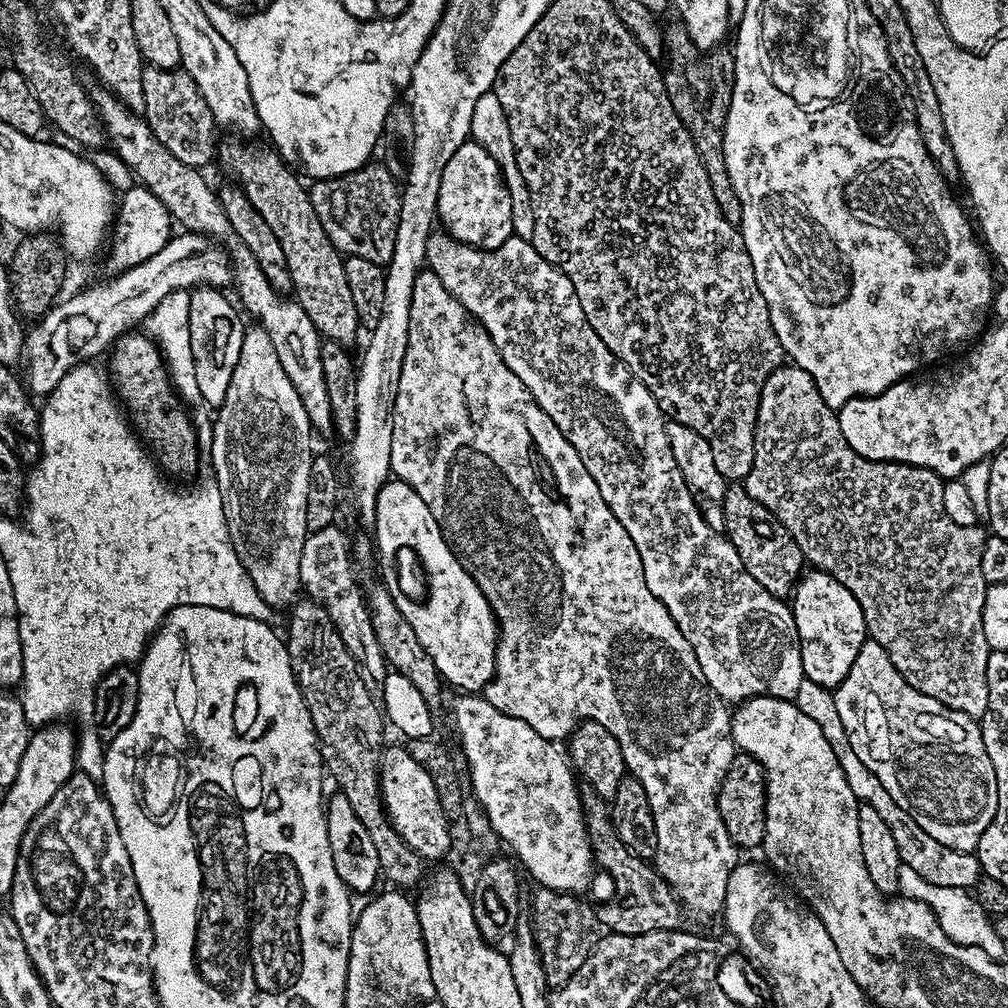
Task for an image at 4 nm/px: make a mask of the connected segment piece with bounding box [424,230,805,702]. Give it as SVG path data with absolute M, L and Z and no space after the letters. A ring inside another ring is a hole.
M436 230L426 242L424 259L442 286L487 330L506 366L522 378L538 406L550 414L558 430L578 450L582 466L598 482L606 506L622 522L626 534L630 534L630 542L638 546L650 594L666 606L670 618L674 618L678 630L690 642L710 687L725 702L743 702L756 696L795 701L805 679L791 607L781 597L758 586L746 566L742 566L742 558L738 558L738 550L728 537L705 522L674 462L668 424L658 402L642 381L617 360L606 342L594 334L590 322L586 322L586 314L582 314L570 278L553 264L547 264L531 242L515 234L502 246L485 250L471 248L447 232Z

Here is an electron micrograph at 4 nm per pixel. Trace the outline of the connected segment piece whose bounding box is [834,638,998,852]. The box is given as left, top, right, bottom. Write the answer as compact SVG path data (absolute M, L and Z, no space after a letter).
M871 638L865 639L862 650L858 650L858 658L854 658L854 666L850 666L850 674L846 674L846 678L834 690L834 695L838 706L838 718L842 718L842 726L850 738L850 746L854 746L854 754L865 758L873 756L873 760L870 760L872 775L880 779L882 786L886 786L886 790L890 790L890 798L902 810L912 814L914 821L918 822L923 830L926 830L926 834L930 834L930 838L938 838L938 842L942 842L942 846L950 846L959 852L975 852L986 826L990 826L990 822L996 817L998 810L998 778L994 774L994 762L990 762L990 754L986 754L979 723L965 713L948 708L942 702L927 697L926 694L922 694L913 686L908 685L906 679L887 656L887 651Z

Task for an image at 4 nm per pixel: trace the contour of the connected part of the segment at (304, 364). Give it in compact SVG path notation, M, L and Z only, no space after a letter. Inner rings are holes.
M233 239L230 245L231 267L235 276L234 291L240 295L239 303L244 303L243 311L253 316L255 323L270 334L270 342L274 342L274 350L282 368L294 382L298 396L302 398L302 406L306 406L306 414L310 418L313 429L317 433L333 431L334 417L332 414L331 394L328 391L328 374L326 362L322 358L322 337L320 332L310 322L310 314L302 310L295 299L281 294L274 285L262 274L262 266L250 254L248 247L241 240Z

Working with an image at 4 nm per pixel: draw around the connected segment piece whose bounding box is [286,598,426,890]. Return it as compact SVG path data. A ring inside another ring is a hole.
M300 598L291 605L292 617L288 620L288 636L286 643L292 669L300 687L302 698L310 710L310 718L314 722L316 743L320 746L320 758L327 775L337 780L339 791L344 792L356 816L368 833L378 853L381 875L386 877L402 890L414 887L422 878L425 861L410 845L401 838L389 819L384 807L383 795L380 792L380 761L384 755L386 741L384 728L386 717L378 703L377 697L362 682L360 667L354 662L350 650L346 650L346 642L342 642L342 634L334 626L330 614L319 600Z

